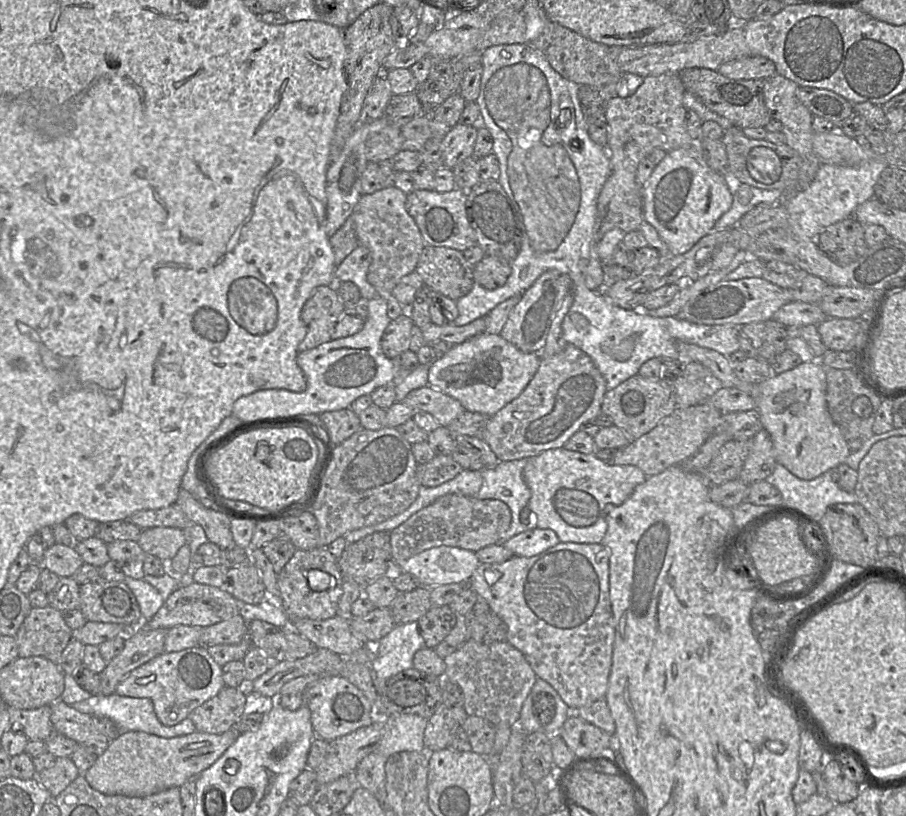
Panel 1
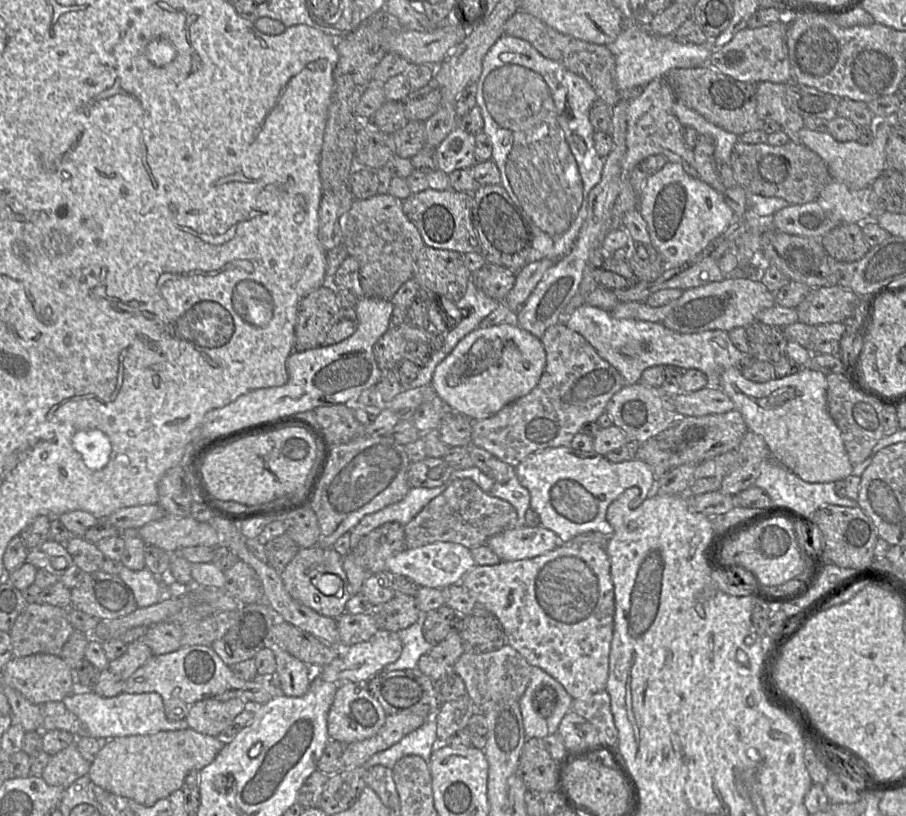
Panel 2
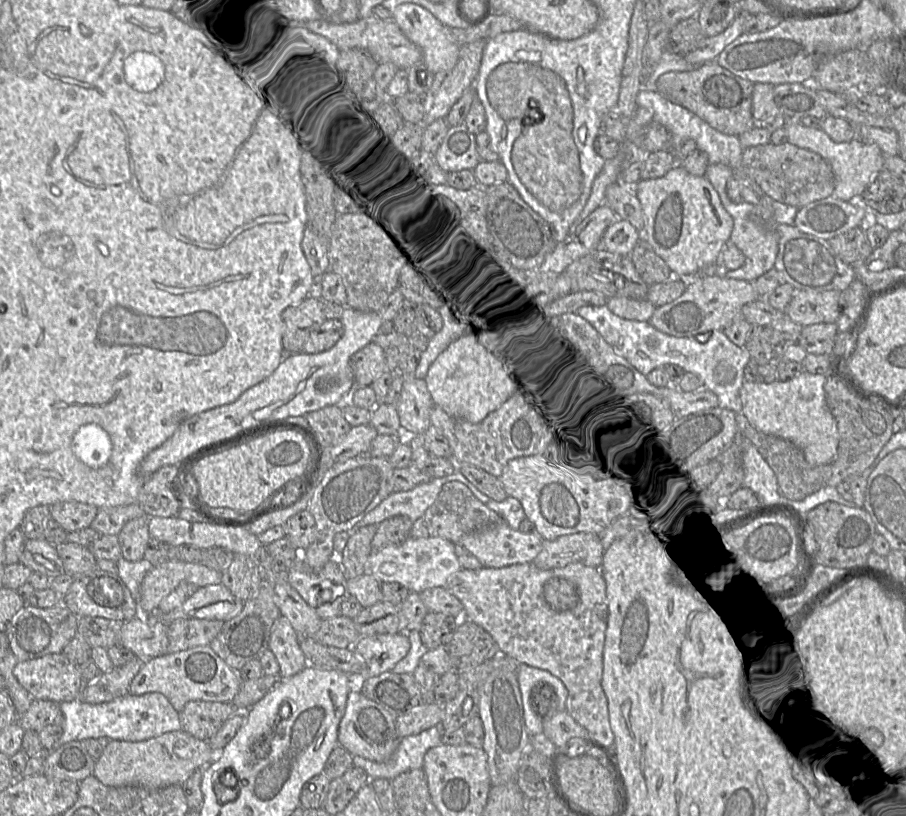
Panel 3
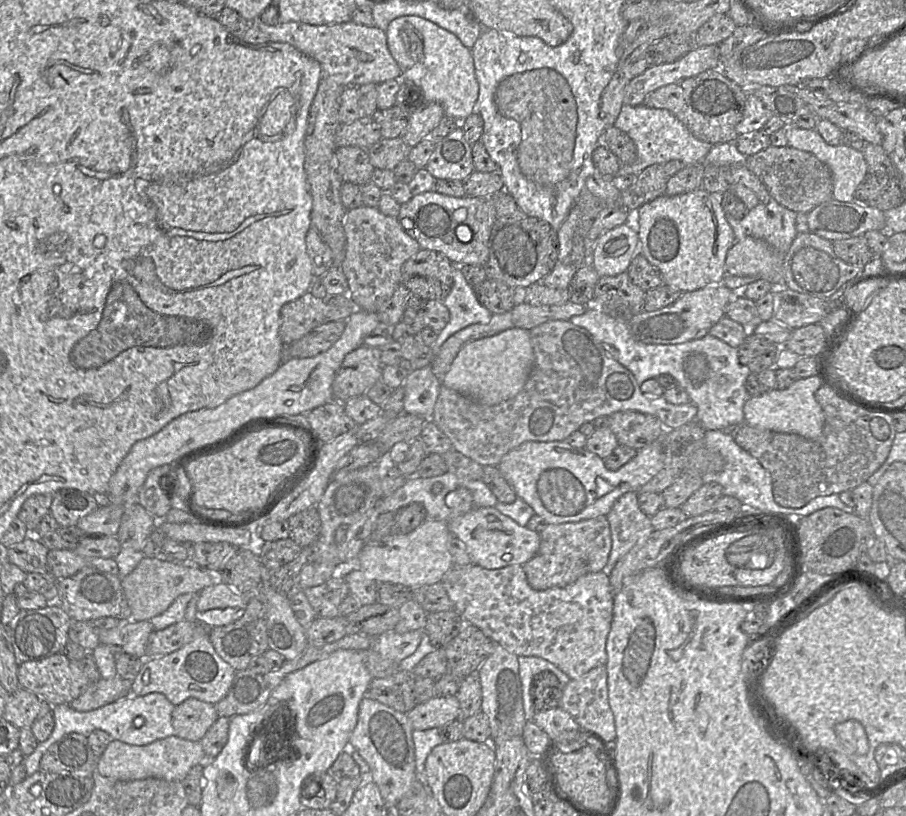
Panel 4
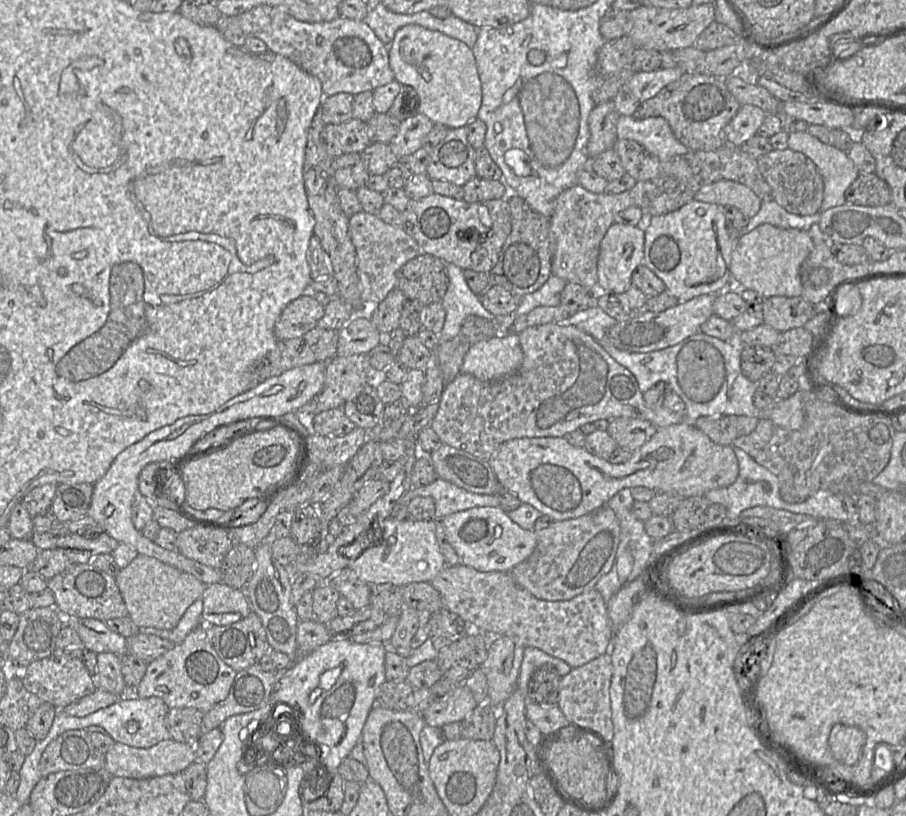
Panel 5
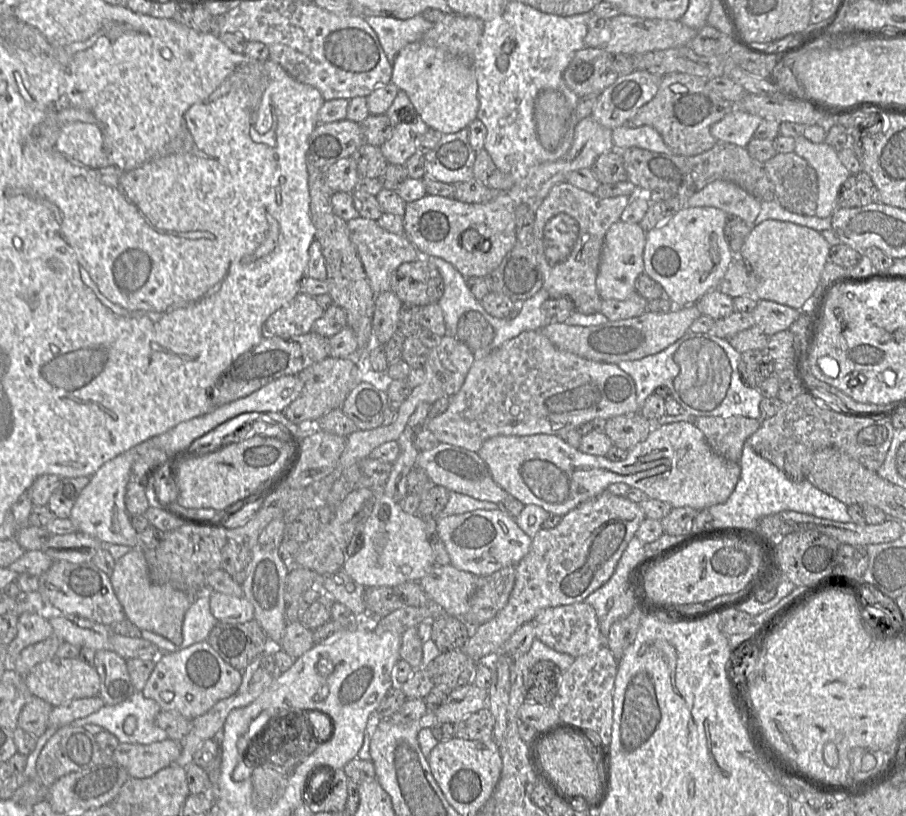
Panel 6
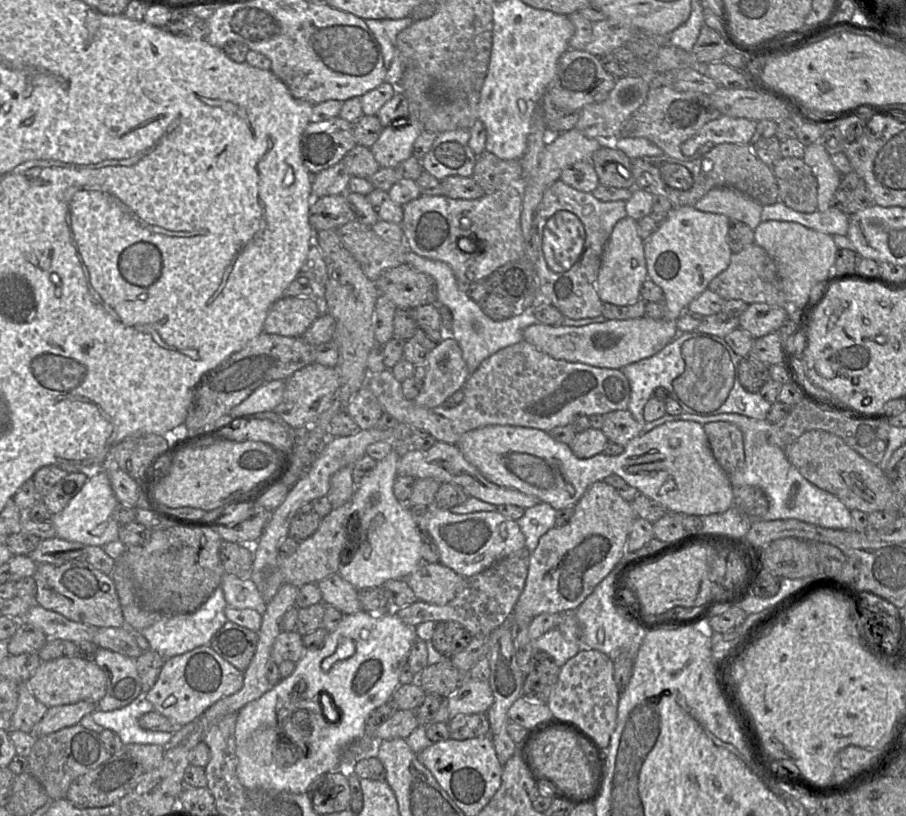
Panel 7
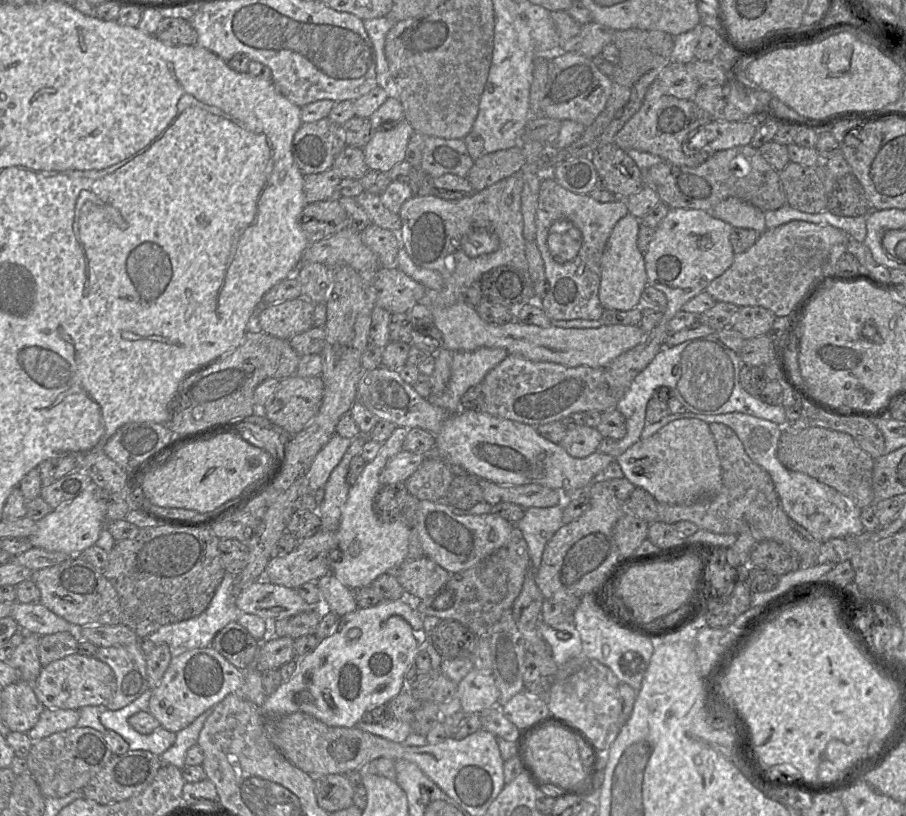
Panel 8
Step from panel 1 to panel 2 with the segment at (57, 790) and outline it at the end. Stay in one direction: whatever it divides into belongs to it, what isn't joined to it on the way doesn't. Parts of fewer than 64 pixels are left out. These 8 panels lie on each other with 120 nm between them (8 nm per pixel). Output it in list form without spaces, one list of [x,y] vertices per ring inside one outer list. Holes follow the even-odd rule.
[[[73,743],[50,756],[42,778],[48,785],[68,788],[78,778],[88,774],[90,765]]]

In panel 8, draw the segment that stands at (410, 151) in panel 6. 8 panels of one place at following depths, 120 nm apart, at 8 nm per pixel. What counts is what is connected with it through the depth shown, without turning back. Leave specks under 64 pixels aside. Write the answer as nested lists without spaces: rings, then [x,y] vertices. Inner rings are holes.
[[[389,121],[392,126],[374,131],[370,141],[362,148],[364,160],[370,170],[388,172],[405,160],[405,152],[412,126],[406,121]]]

